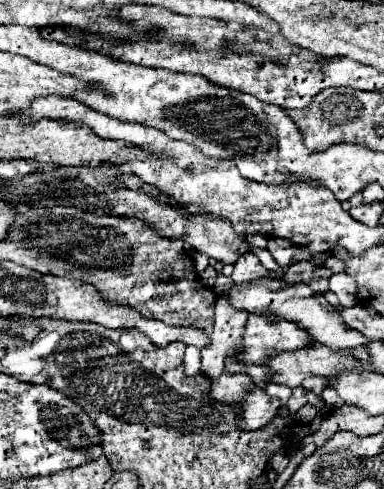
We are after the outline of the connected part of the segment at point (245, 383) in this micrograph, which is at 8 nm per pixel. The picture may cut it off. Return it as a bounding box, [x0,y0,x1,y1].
[210,372,280,431]

